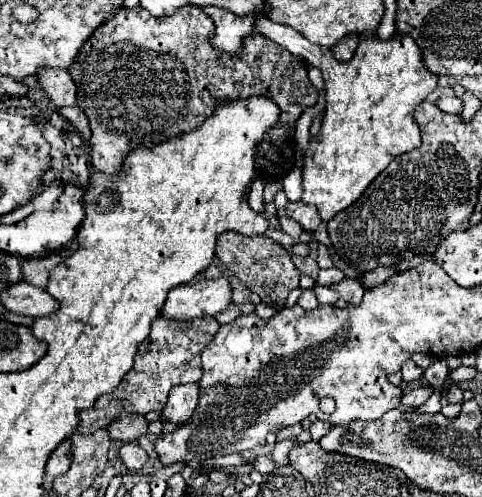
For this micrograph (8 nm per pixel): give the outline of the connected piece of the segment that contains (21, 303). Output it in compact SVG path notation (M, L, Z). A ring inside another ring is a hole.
M19 282L9 286L5 292L1 292L1 304L13 312L23 316L47 316L59 310L57 300L43 288L31 286L27 282Z

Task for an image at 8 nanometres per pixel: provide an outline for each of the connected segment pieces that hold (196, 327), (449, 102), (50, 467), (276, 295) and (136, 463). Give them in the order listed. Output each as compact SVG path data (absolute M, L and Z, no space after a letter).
M157 316L153 320L149 338L145 342L141 342L141 346L137 350L133 370L129 370L129 374L125 374L125 378L121 380L121 386L117 386L117 390L113 390L113 394L101 396L89 410L83 410L79 414L77 432L91 434L91 432L103 430L121 414L147 414L151 410L161 414L161 410L165 408L169 390L173 386L201 380L199 354L213 340L219 326L221 324L213 316L195 318L195 320L187 320L187 322L167 320L163 316Z
M451 94L451 96L441 96L437 106L443 110L443 112L451 112L451 114L461 114L463 112L463 102Z
M70 438L65 439L57 450L49 456L49 462L45 466L45 474L47 474L47 480L53 478L53 476L59 476L59 474L65 474L69 470L72 463L71 453L71 441Z
M225 232L217 238L215 248L219 260L269 308L283 310L285 300L293 288L299 286L299 272L291 262L291 254L275 240L267 236L243 236L237 232Z
M123 444L119 450L119 456L123 460L123 466L129 472L139 472L149 460L149 456L145 454L145 450L139 444Z

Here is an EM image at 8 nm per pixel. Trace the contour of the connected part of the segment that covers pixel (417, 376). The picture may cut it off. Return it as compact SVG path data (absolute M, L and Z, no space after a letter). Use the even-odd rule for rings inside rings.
M407 360L407 362L403 364L403 368L401 368L401 374L403 374L403 382L409 384L409 382L415 382L415 380L421 380L423 374L425 374L425 370L419 368L415 362Z

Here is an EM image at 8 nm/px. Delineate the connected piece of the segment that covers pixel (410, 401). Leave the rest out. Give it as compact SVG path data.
M419 386L419 388L413 388L411 392L403 394L403 400L401 400L401 406L411 406L411 408L419 408L423 406L429 396L433 394L433 388L431 386Z

